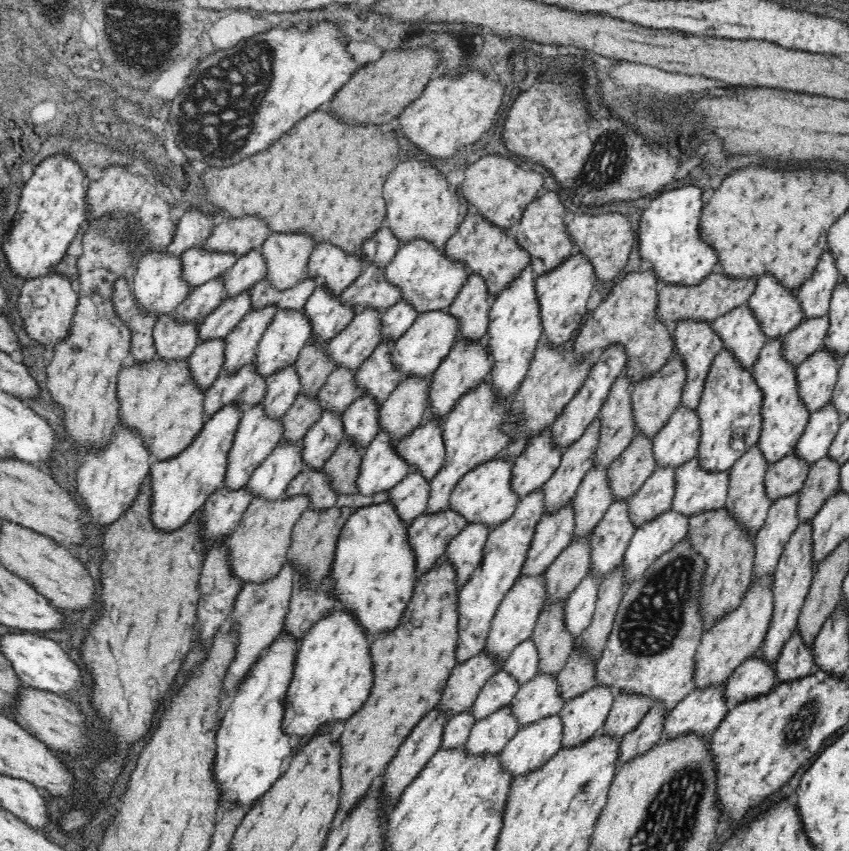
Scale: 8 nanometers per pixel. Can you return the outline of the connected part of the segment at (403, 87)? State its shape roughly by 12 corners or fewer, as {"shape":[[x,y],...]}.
{"shape":[[386,52],[330,102],[346,124],[386,124],[442,58]]}

